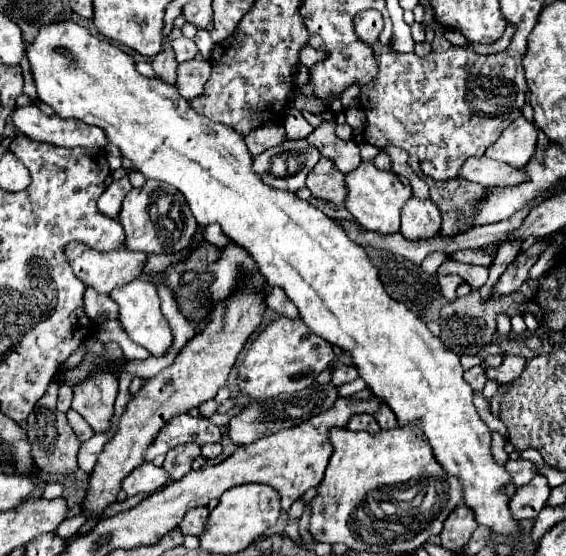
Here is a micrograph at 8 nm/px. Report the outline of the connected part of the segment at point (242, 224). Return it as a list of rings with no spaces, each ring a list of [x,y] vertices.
[[[74,21],[48,23],[48,25],[42,25],[42,29],[38,31],[34,43],[32,43],[32,45],[28,47],[28,51],[26,51],[26,57],[28,57],[28,61],[30,61],[30,71],[32,71],[32,77],[34,77],[34,81],[36,81],[38,99],[40,99],[40,101],[44,101],[46,105],[50,105],[50,107],[56,111],[56,115],[60,115],[60,117],[64,117],[64,119],[72,117],[72,119],[84,121],[84,123],[88,123],[88,125],[100,127],[100,129],[106,133],[108,141],[114,143],[114,145],[122,151],[122,155],[124,155],[126,159],[130,159],[132,165],[134,165],[146,179],[158,179],[158,181],[164,181],[164,183],[168,183],[168,185],[174,185],[174,187],[186,197],[186,201],[188,201],[188,205],[190,205],[190,209],[192,209],[198,225],[220,223],[222,231],[228,235],[230,241],[234,241],[234,243],[242,245],[246,251],[250,251],[250,255],[252,255],[254,261],[258,263],[260,273],[266,277],[266,281],[268,281],[270,285],[276,285],[276,287],[284,289],[284,293],[288,295],[288,299],[298,307],[300,317],[302,317],[302,321],[306,323],[306,327],[310,327],[310,331],[314,331],[316,335],[320,335],[322,339],[326,339],[330,345],[336,345],[336,347],[340,347],[342,351],[350,353],[356,369],[360,371],[360,377],[368,383],[368,387],[370,387],[370,391],[372,391],[374,397],[378,397],[380,401],[384,401],[386,405],[390,405],[390,409],[394,411],[394,415],[396,415],[396,419],[398,419],[398,425],[408,425],[410,421],[420,419],[420,427],[422,427],[424,435],[428,437],[428,441],[430,441],[430,445],[432,445],[432,451],[434,451],[438,463],[442,463],[442,467],[444,467],[450,475],[456,475],[456,477],[462,479],[464,503],[474,511],[476,521],[482,523],[482,525],[488,525],[488,527],[492,529],[492,533],[518,537],[518,533],[520,533],[518,521],[512,519],[512,515],[510,515],[510,511],[508,511],[508,497],[502,495],[504,485],[510,483],[512,479],[510,479],[510,475],[506,473],[506,469],[504,469],[502,465],[496,465],[494,459],[492,459],[492,453],[490,453],[490,429],[484,425],[484,421],[482,421],[482,419],[478,417],[478,413],[476,413],[476,407],[474,407],[474,403],[472,403],[474,391],[472,391],[472,387],[462,379],[460,357],[458,357],[456,353],[452,353],[436,335],[432,335],[430,329],[426,327],[426,323],[424,323],[420,317],[416,317],[406,305],[394,301],[394,299],[386,293],[384,285],[380,283],[378,269],[370,263],[370,257],[366,255],[366,251],[364,251],[362,247],[358,247],[352,239],[348,239],[348,235],[342,231],[342,227],[338,227],[330,217],[326,217],[320,209],[312,207],[308,201],[300,201],[294,193],[290,193],[290,191],[278,191],[278,189],[272,189],[272,187],[264,185],[262,179],[258,179],[258,175],[252,171],[252,155],[248,153],[248,149],[246,149],[246,145],[244,145],[242,135],[238,135],[232,127],[226,127],[226,125],[222,125],[222,123],[210,123],[210,119],[206,119],[204,115],[198,115],[196,111],[192,111],[192,109],[188,107],[186,99],[182,99],[182,97],[178,95],[178,91],[176,91],[174,85],[162,83],[162,81],[156,79],[156,77],[152,77],[152,79],[142,77],[142,75],[136,71],[136,67],[134,67],[134,59],[132,59],[128,53],[124,53],[120,47],[112,45],[108,39],[100,39],[100,37],[90,35],[88,29],[76,25]]]

